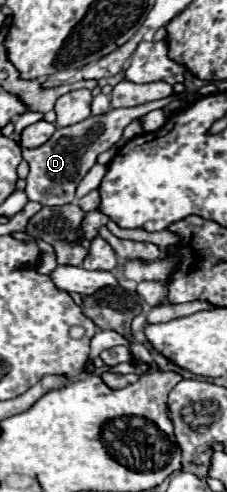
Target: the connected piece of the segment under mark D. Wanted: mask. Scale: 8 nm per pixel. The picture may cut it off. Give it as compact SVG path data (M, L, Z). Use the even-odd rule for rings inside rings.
M162 99L162 101L138 105L132 109L112 109L104 115L98 115L98 117L92 115L92 117L88 117L76 125L56 129L54 135L44 145L40 145L36 149L22 149L22 157L30 165L30 173L26 177L26 189L24 189L28 199L38 201L38 203L48 205L48 207L72 203L76 187L82 181L82 177L92 169L92 165L96 163L96 157L100 153L104 153L106 149L110 149L120 139L124 127L132 119L142 117L154 109L160 109L166 103L168 101Z

